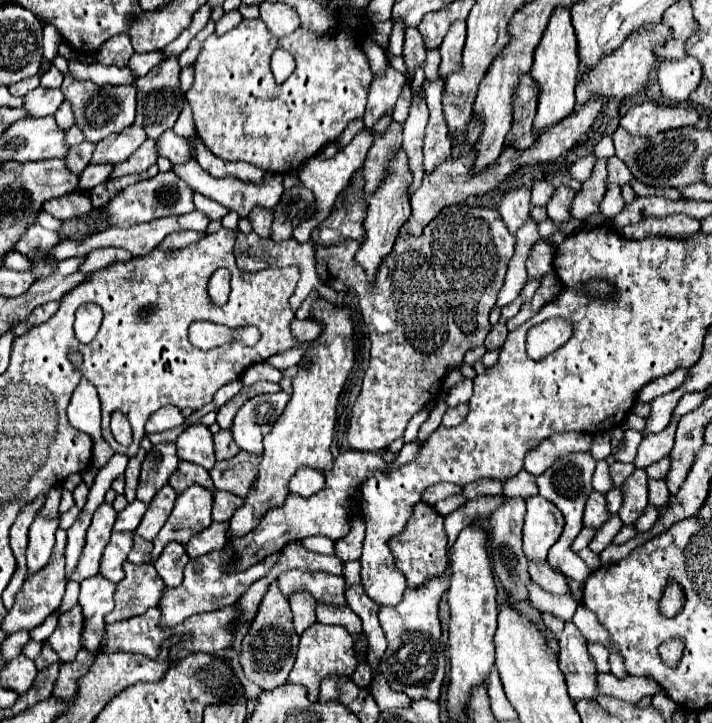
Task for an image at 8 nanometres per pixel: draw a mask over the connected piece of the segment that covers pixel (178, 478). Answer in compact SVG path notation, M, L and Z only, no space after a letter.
M180 461L178 471L170 477L170 485L174 487L174 491L180 495L182 491L186 491L190 485L202 485L208 491L214 493L212 487L212 479L208 475L208 471L204 471L204 467L196 467L196 463L188 463L188 461Z

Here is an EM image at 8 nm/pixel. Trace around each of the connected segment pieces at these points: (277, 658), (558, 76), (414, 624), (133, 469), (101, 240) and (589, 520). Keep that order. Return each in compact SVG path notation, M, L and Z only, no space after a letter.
M272 583L258 607L258 615L248 635L242 641L240 665L244 669L244 677L256 683L260 689L274 689L278 685L284 685L296 661L298 643L300 643L300 637L294 633L292 611L290 611L288 599L278 589L278 583Z
M558 7L558 11L552 13L552 19L540 39L540 45L534 51L534 65L532 65L530 75L536 79L538 89L540 89L534 127L544 131L544 127L550 127L550 125L562 121L566 115L570 115L576 105L574 87L576 87L576 81L580 75L580 59L576 55L576 35L572 31L570 9Z
M450 569L438 579L430 579L424 587L406 589L404 599L394 607L380 607L380 625L384 629L388 649L382 657L382 673L394 691L406 693L410 699L438 701L446 675L446 645L442 643L438 603L448 589Z
M140 449L130 461L128 461L128 467L124 471L126 475L126 491L124 491L124 497L128 499L128 503L134 501L134 491L138 487L138 475L140 475L140 465L144 461L144 449Z
M192 211L192 213L186 213L186 215L176 215L176 217L160 217L160 219L154 219L154 221L148 221L148 223L138 223L134 227L128 227L128 229L108 229L108 231L100 231L96 235L92 235L90 239L86 239L84 243L76 243L76 241L70 241L70 239L64 239L64 243L56 245L52 249L52 257L56 261L64 261L68 257L74 257L74 255L86 255L90 253L92 249L98 249L98 247L122 247L122 249L128 249L134 257L144 257L148 255L154 247L160 245L160 241L174 233L174 231L186 231L186 229L192 229L192 231L204 231L208 227L210 219L200 213L200 211Z
M592 491L586 501L586 509L584 509L584 525L586 527L600 527L608 517L610 515L606 511L604 495L598 491Z

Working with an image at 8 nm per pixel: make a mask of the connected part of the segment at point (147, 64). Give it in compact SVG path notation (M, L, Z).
M154 51L154 53L144 53L144 55L138 55L134 53L132 59L128 61L128 69L134 77L140 77L140 75L146 75L152 67L156 67L160 61L164 61L164 55L162 51Z

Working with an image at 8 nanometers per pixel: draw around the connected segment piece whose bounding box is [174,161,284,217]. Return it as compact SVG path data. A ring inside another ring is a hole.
M188 161L188 163L184 163L184 165L174 165L174 173L176 173L180 179L184 179L194 191L198 191L198 193L202 193L202 195L206 195L206 197L222 203L224 207L236 211L240 217L248 217L248 213L252 211L254 205L260 205L260 207L272 211L274 205L280 201L280 195L282 195L282 191L284 191L284 187L282 187L282 175L280 175L280 173L266 173L260 183L244 183L244 181L240 181L240 179L236 179L236 177L216 179L216 177L212 177L208 171L204 171L204 169L198 165L198 161Z

